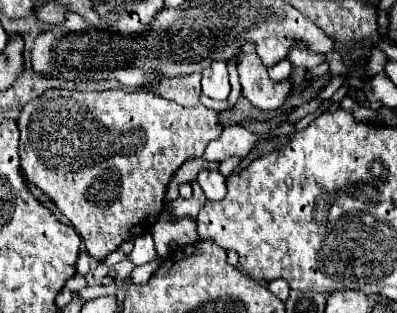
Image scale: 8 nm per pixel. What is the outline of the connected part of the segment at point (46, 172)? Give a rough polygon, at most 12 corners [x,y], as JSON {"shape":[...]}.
{"shape":[[48,89],[22,173],[96,261],[152,229],[220,111]]}

